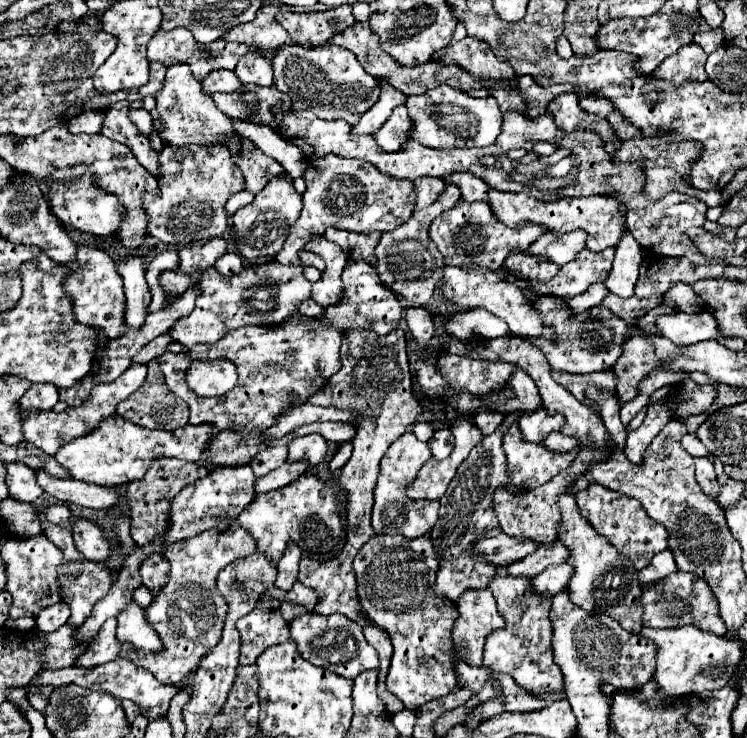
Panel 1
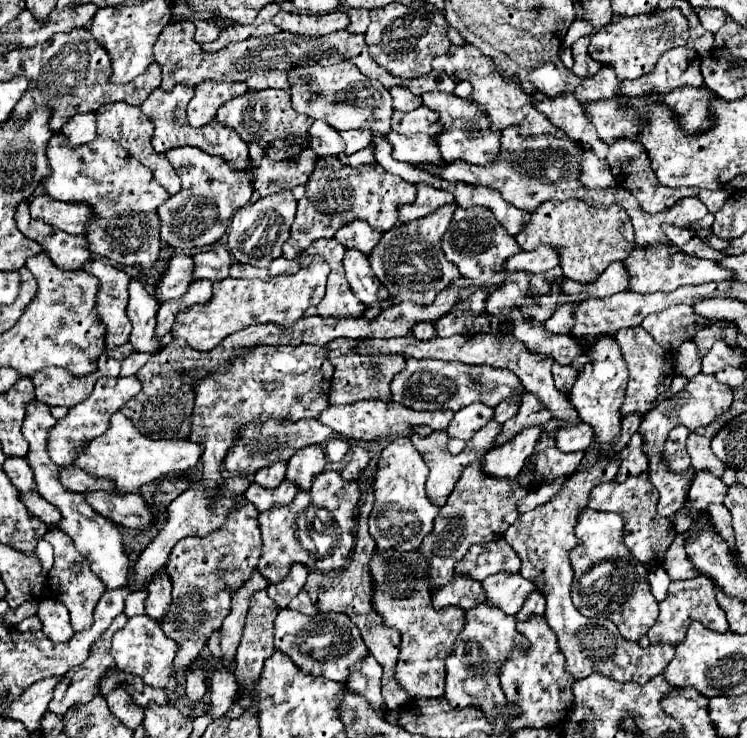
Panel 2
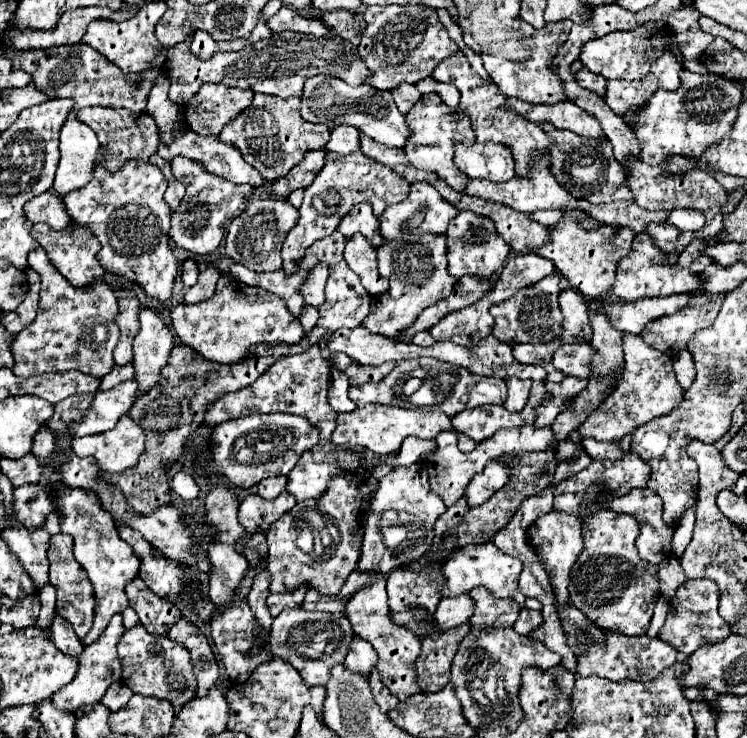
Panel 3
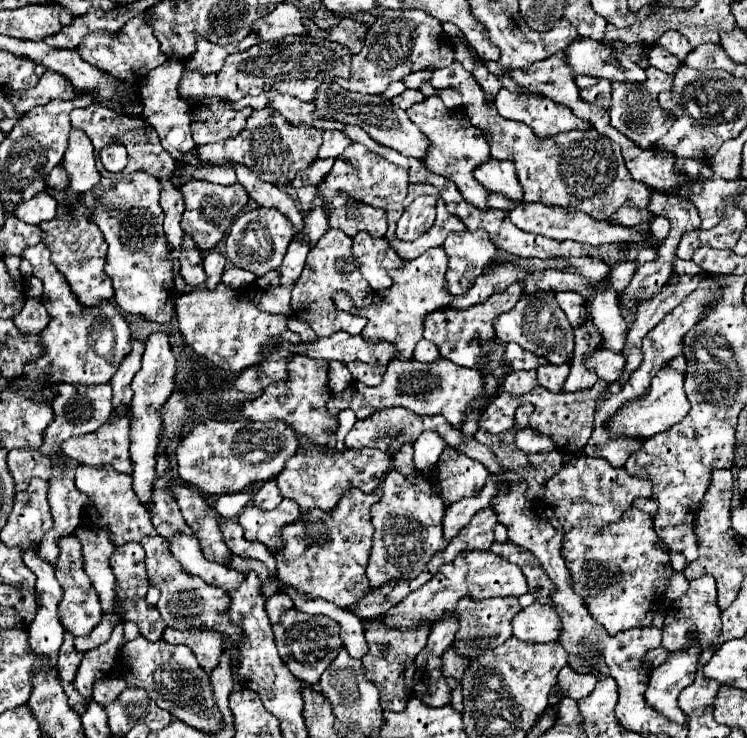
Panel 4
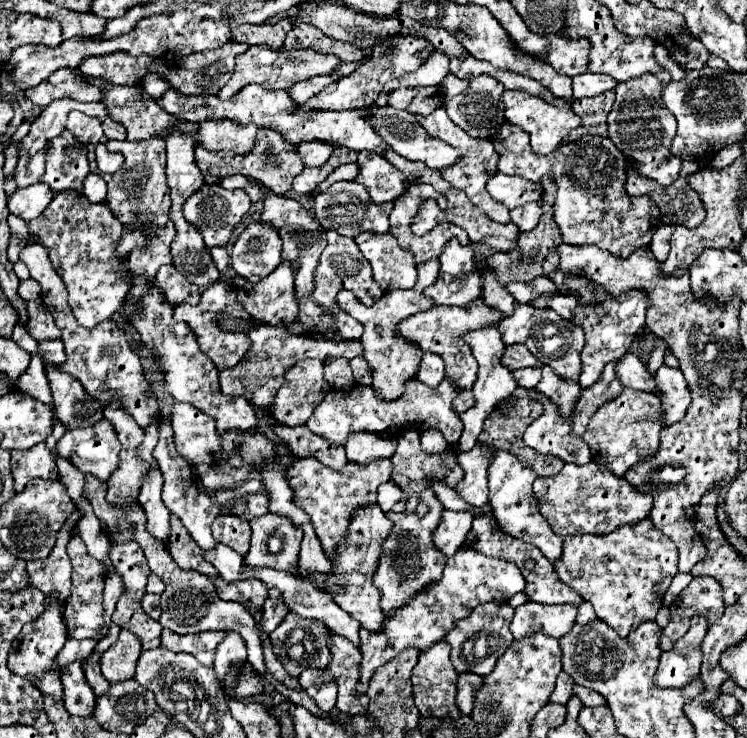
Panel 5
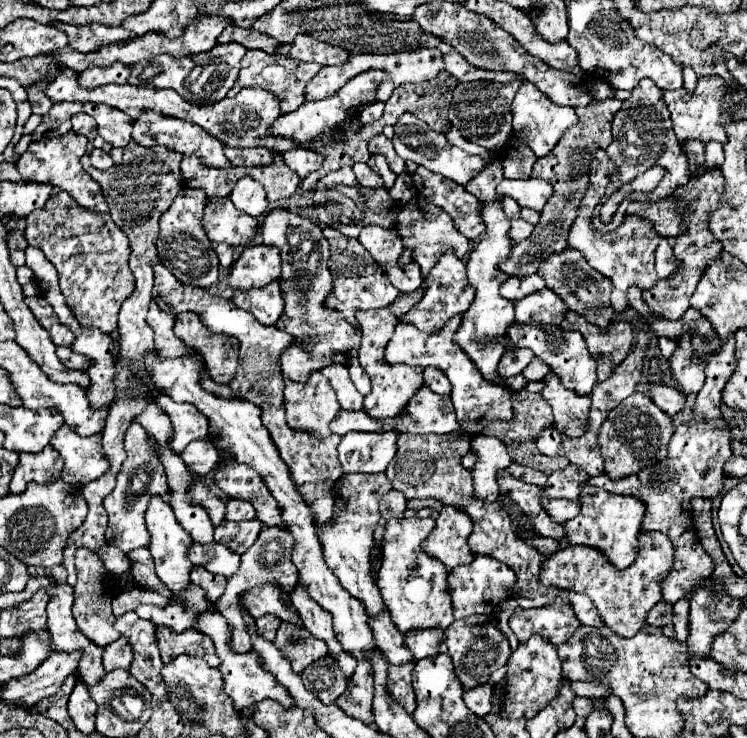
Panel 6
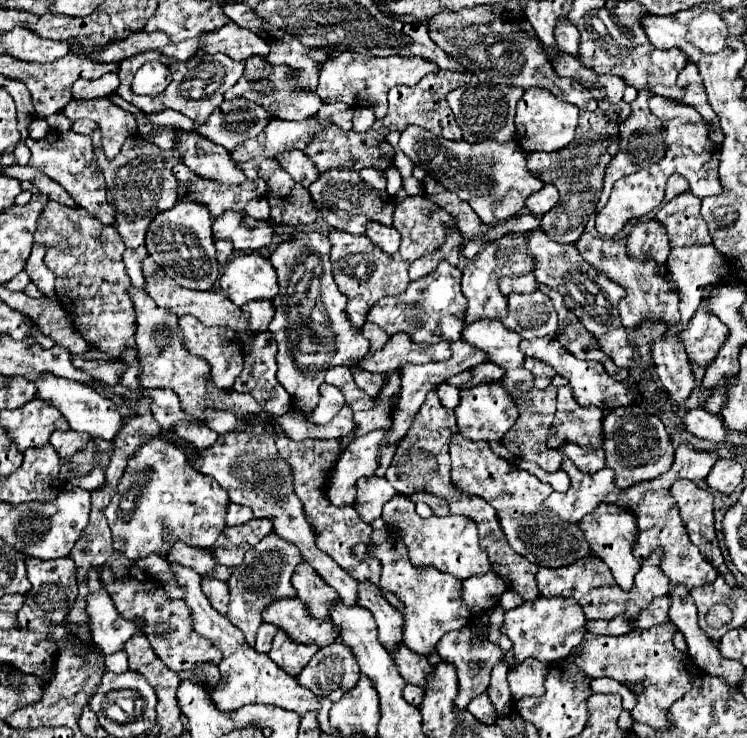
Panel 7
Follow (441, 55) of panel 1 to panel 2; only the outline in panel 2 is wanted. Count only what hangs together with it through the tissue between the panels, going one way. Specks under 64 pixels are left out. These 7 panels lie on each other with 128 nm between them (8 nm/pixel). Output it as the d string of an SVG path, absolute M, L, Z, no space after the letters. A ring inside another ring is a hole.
M464 44L464 46L452 46L448 54L444 56L436 56L436 60L432 60L432 68L438 72L446 72L450 78L454 80L468 80L474 88L474 94L470 100L482 104L482 108L488 112L490 116L490 124L492 130L502 130L508 124L520 124L522 126L522 136L532 136L532 134L554 134L560 138L566 138L564 132L560 132L554 124L550 124L548 118L544 118L544 114L540 114L534 106L532 106L532 96L524 92L524 88L520 88L518 80L506 80L494 66L494 62L484 56L476 46L472 44Z

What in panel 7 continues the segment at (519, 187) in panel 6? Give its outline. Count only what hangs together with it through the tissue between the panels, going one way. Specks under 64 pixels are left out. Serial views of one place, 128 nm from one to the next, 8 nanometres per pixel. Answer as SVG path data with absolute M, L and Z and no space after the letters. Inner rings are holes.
M544 184L538 192L534 192L534 194L530 194L530 196L526 198L526 208L528 208L532 214L542 216L542 214L546 214L556 202L558 202L558 190L556 190L556 186Z

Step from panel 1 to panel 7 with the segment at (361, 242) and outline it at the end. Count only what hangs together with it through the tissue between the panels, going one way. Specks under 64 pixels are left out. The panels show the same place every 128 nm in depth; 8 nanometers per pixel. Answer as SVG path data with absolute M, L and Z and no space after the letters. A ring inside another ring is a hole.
M344 168L326 170L318 176L318 180L308 190L312 194L316 210L320 210L322 218L336 230L344 230L354 236L360 236L366 232L368 222L380 222L392 226L396 200L386 192L378 192L372 186L368 186L354 170L344 170Z

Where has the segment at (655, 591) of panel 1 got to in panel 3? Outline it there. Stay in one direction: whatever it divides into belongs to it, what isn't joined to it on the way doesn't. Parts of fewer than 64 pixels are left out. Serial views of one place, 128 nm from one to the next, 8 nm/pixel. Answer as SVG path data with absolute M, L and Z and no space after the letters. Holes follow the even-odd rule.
M686 580L670 600L670 610L658 638L672 644L682 654L692 654L704 640L724 640L730 624L718 614L718 588L712 580Z

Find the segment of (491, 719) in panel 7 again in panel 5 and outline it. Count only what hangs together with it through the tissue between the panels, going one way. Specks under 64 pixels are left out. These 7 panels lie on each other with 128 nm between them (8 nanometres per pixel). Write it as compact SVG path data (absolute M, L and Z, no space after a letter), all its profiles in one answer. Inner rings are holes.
M472 672L458 674L458 686L456 686L456 704L460 714L468 714L472 710L472 694L480 688L480 676Z

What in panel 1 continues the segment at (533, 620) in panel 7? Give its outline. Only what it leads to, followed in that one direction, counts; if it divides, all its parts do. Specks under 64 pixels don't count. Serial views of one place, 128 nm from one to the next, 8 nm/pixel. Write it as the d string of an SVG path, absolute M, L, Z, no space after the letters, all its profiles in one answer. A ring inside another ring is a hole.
M568 562L548 566L540 576L534 578L536 592L548 592L548 596L554 596L554 594L562 592L570 582L572 572L574 572L574 568Z

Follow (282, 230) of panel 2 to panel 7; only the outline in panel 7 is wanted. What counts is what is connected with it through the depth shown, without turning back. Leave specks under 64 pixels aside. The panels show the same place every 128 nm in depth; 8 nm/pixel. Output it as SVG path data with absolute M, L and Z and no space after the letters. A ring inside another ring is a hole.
M242 254L226 264L220 288L236 306L244 306L250 300L272 300L278 294L278 276L268 258Z

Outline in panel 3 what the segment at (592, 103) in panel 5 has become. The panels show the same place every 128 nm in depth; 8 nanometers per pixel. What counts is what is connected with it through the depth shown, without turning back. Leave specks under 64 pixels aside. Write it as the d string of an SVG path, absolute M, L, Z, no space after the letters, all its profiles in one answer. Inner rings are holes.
M582 66L580 72L574 74L574 78L576 78L576 82L582 88L588 88L588 90L596 92L598 96L604 96L604 92L606 92L606 80L604 80L604 76L598 76L598 74L590 72L586 66Z

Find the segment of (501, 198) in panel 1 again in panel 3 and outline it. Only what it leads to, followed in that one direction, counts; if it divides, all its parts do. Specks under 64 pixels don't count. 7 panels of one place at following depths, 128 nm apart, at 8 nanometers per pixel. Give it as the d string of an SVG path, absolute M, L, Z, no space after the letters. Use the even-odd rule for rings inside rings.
M564 208L564 214L558 224L548 226L550 240L538 248L534 248L534 254L540 254L544 258L550 258L554 266L560 270L560 274L590 302L598 302L602 298L608 298L610 288L614 284L614 272L616 264L632 252L634 232L626 226L616 224L600 224L586 230L580 226L582 220L592 220L592 216L580 208Z

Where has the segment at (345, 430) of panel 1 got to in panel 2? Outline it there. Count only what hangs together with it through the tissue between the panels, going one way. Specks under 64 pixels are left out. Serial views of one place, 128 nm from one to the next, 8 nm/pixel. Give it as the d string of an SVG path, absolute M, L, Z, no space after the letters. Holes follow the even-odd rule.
M266 420L264 424L252 424L252 428L244 428L240 432L240 440L236 442L236 448L228 452L224 458L228 472L240 472L244 476L256 472L256 468L264 468L264 464L272 464L272 460L288 460L296 454L296 450L310 446L310 444L322 444L330 440L334 434L328 426L320 424L318 420L298 420L298 422L286 422L286 420Z

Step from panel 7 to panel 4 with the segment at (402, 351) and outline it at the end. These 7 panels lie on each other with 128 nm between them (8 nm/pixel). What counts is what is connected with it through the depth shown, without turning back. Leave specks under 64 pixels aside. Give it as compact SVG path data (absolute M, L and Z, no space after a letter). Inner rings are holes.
M518 280L512 286L508 286L504 292L492 294L486 302L476 304L472 308L466 310L452 310L452 308L438 308L436 312L430 312L424 318L424 338L434 342L440 350L440 354L448 360L452 360L458 366L476 366L476 360L484 348L486 342L494 340L496 332L494 332L494 318L500 312L506 312L510 308L514 308L514 304L524 296L524 282Z

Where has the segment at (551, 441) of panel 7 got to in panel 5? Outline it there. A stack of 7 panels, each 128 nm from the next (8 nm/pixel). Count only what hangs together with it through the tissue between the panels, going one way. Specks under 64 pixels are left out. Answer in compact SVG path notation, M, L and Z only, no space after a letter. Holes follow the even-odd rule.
M542 366L542 380L536 384L536 390L544 392L544 396L548 396L554 404L558 404L564 416L572 414L572 404L580 396L580 386L576 382L564 380L548 366Z

